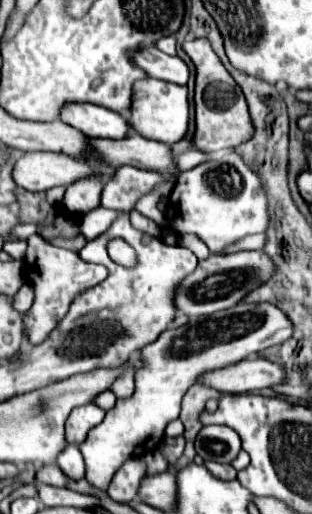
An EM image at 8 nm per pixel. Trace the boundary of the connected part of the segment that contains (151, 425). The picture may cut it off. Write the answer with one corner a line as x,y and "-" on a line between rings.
270,302
232,306
230,310
220,310
212,316
202,316
180,328
170,328
152,346
144,346
142,354
148,358
148,366
140,370
140,394
116,402
114,410
106,412
106,418
90,430
88,438
80,444
80,452
86,462
86,480
106,492
112,474
120,468
124,458
144,456
154,450
164,436
164,428
170,420
180,414
182,396
198,378
206,372
228,368
248,356
282,344
294,334
294,324
290,318

